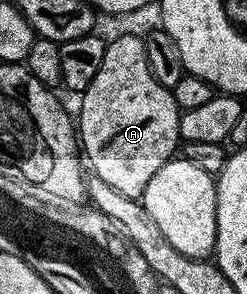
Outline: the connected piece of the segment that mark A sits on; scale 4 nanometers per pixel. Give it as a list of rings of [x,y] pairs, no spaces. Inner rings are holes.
[[[124,33],[109,40],[104,46],[98,75],[90,79],[78,101],[78,145],[86,158],[87,168],[102,179],[102,183],[110,183],[114,191],[127,197],[143,198],[146,183],[154,179],[158,167],[173,160],[182,141],[182,110],[174,103],[171,89],[162,87],[162,83],[154,79],[154,71],[150,71],[146,59],[144,37]]]

